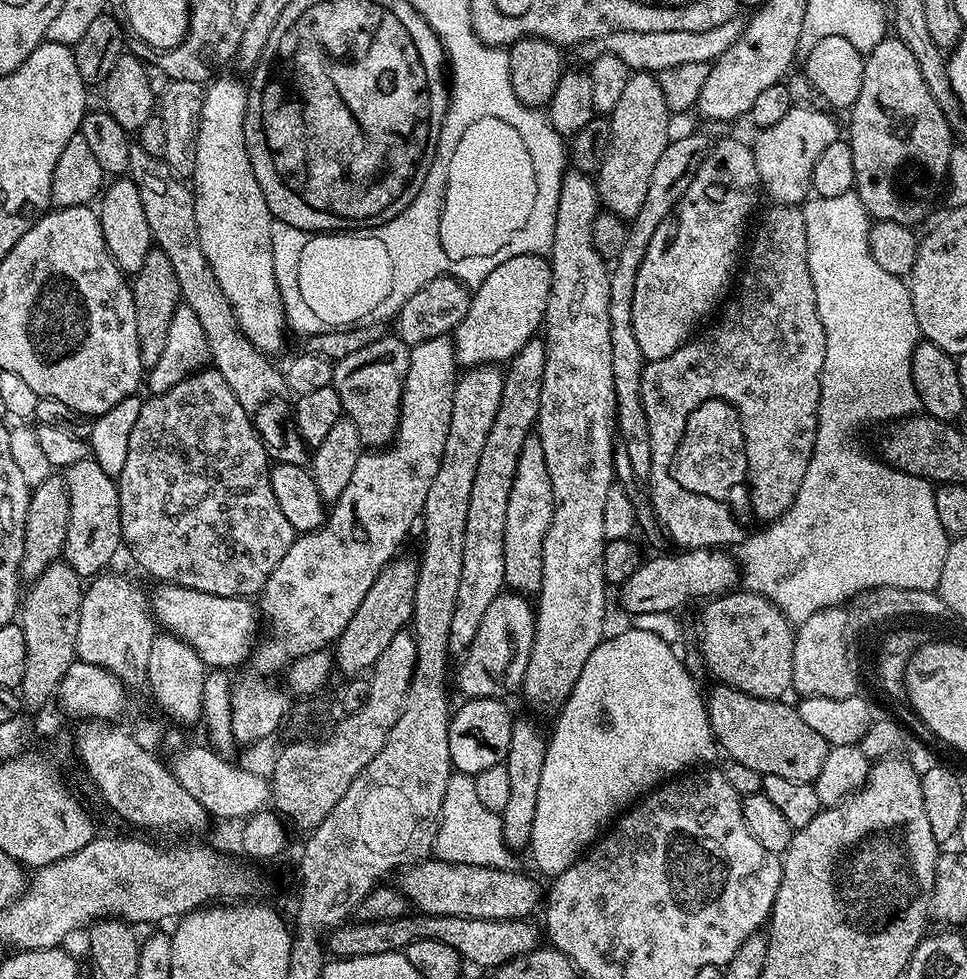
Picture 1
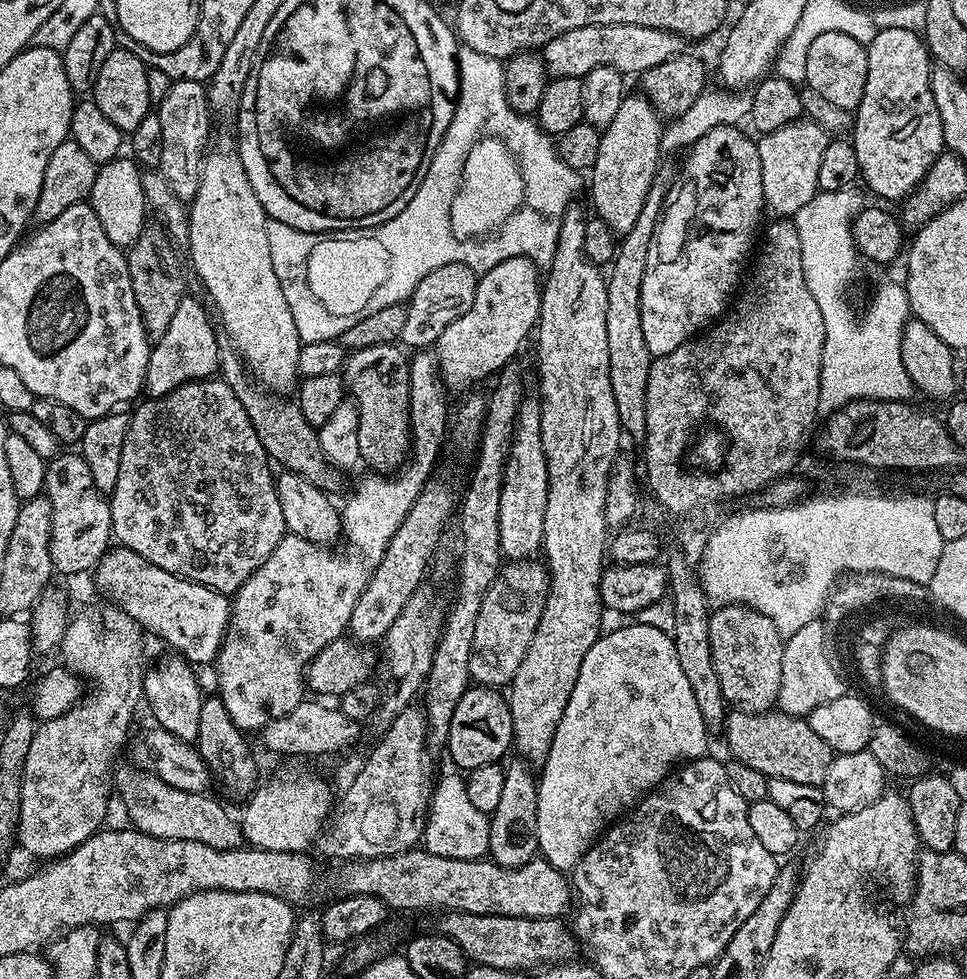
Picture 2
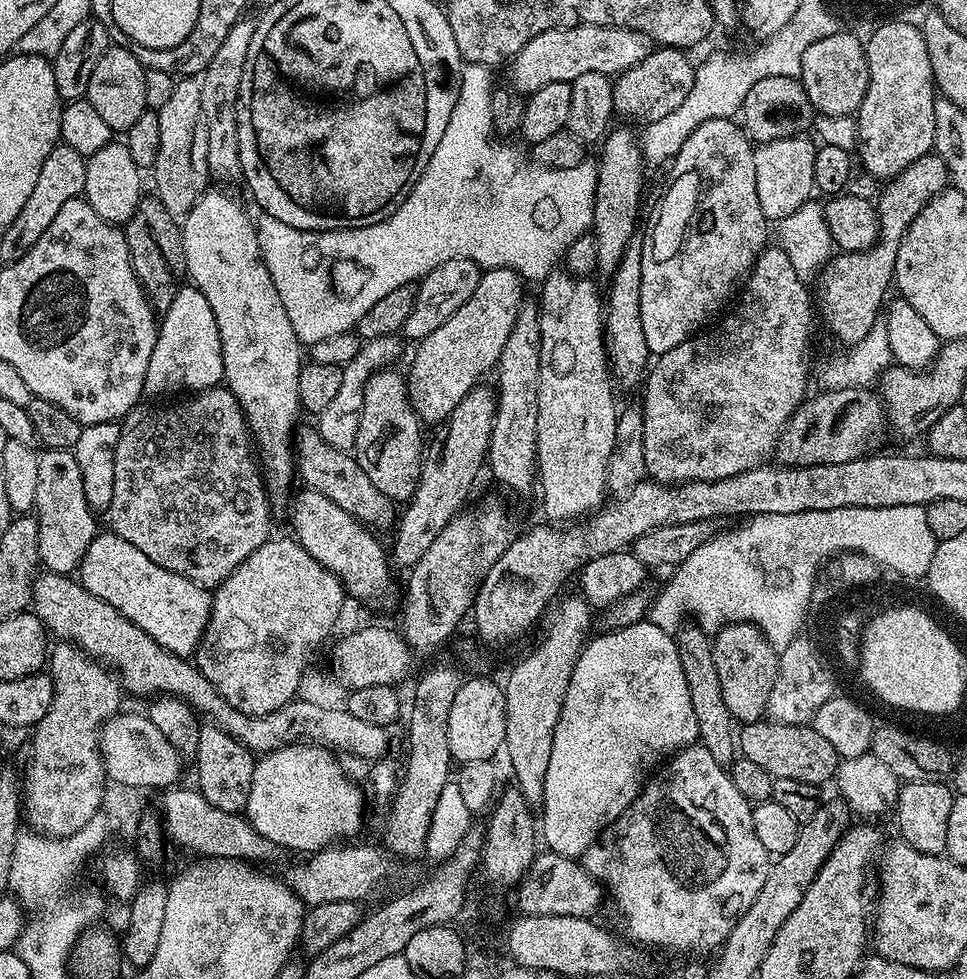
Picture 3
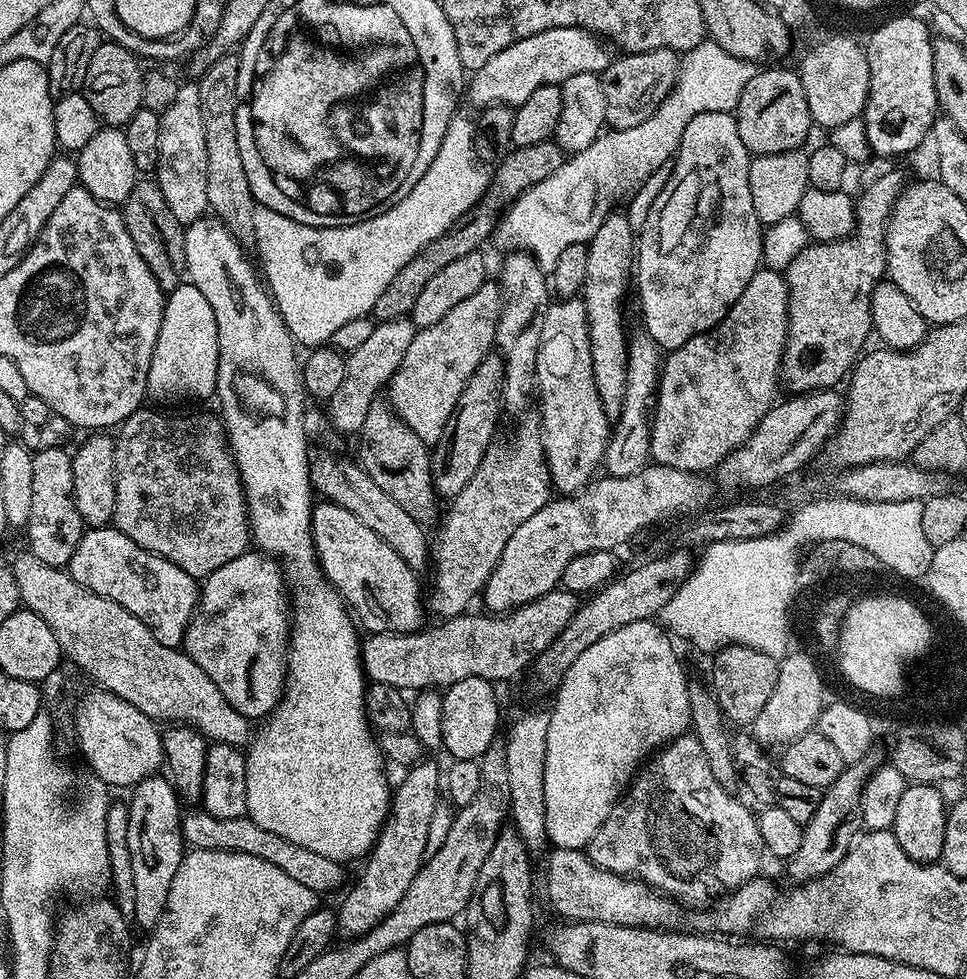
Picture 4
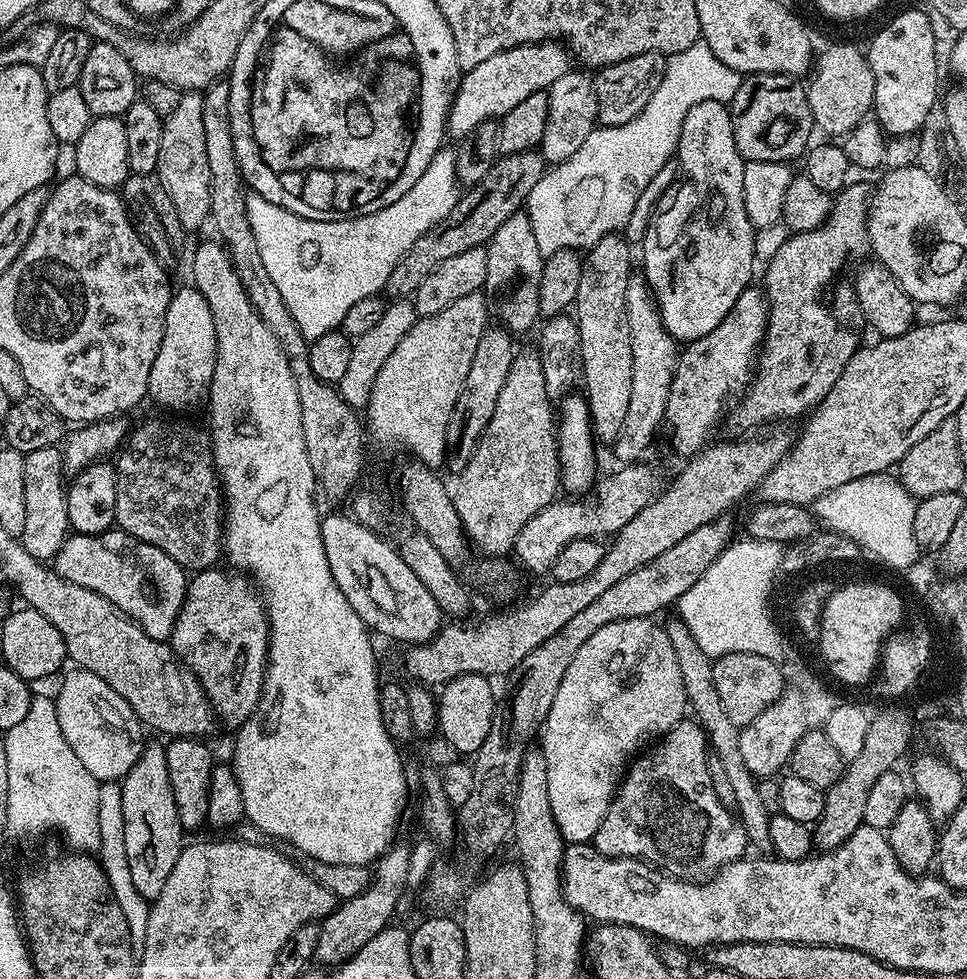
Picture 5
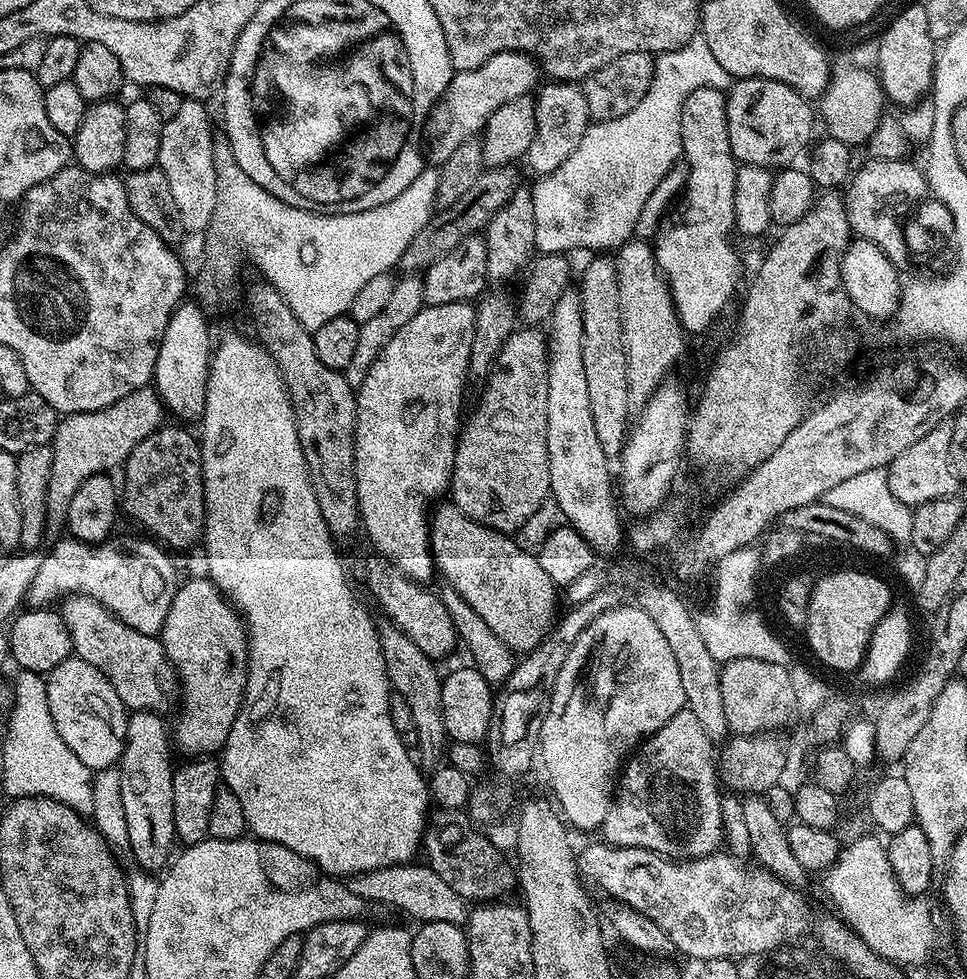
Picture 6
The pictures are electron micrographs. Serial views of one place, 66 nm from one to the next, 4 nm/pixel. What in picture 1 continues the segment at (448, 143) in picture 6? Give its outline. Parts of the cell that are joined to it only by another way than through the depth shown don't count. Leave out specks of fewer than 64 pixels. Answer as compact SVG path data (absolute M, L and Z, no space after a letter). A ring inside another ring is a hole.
M733 18L730 22L722 22L722 26L714 26L714 30L658 30L654 32L612 32L609 36L598 40L586 40L579 45L578 52L585 62L591 62L603 56L605 52L614 54L626 62L626 66L632 72L651 72L659 74L670 70L674 66L684 66L686 62L702 62L711 65L718 59L742 33L744 33L745 21Z

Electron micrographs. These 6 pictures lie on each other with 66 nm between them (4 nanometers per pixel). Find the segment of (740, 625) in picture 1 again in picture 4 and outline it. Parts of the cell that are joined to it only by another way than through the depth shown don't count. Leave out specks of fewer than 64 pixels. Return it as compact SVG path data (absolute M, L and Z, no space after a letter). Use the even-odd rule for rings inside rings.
M726 644L719 652L711 657L712 660L712 682L710 689L716 696L724 711L724 719L733 725L751 725L754 718L758 718L762 706L774 694L774 682L778 678L778 662L762 650L754 650L750 646L741 644Z

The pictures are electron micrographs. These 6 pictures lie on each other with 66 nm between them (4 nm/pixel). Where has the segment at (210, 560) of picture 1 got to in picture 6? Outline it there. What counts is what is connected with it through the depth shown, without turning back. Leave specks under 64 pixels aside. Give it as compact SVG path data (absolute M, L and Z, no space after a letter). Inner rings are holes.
M161 426L142 439L122 465L122 496L124 508L132 520L137 520L145 528L149 537L155 538L161 545L172 548L192 548L201 543L204 535L204 479L202 478L202 454L200 441L187 432L187 427L168 428Z

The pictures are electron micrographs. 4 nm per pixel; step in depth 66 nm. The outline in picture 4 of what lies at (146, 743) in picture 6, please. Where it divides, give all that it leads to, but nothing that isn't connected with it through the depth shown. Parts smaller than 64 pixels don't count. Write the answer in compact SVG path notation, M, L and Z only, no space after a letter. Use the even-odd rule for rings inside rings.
M160 774L147 776L131 789L128 806L128 845L134 870L134 914L131 919L143 930L151 930L162 918L170 882L182 862L186 845L180 833L182 801L171 780Z

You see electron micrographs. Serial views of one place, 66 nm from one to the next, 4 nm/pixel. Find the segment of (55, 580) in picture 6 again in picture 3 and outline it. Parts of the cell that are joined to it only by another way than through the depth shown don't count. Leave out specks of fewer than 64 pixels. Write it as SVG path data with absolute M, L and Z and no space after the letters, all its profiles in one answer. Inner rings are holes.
M111 530L101 531L90 542L86 554L82 558L78 569L78 582L94 598L102 598L114 610L118 610L134 626L138 626L168 652L185 658L191 657L200 646L200 639L204 637L204 631L208 625L208 619L212 613L212 598L209 589L195 584L190 578L182 578L182 574L174 574L174 570L166 570L166 566L158 566L158 562L150 562L138 546L130 546L126 538L114 534Z

